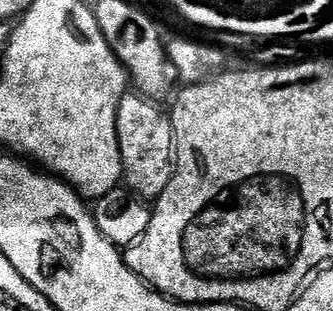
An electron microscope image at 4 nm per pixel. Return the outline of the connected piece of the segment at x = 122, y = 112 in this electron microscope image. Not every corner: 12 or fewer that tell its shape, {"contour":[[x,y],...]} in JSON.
{"contour":[[130,90],[116,110],[122,179],[164,194],[174,152],[169,111]]}

